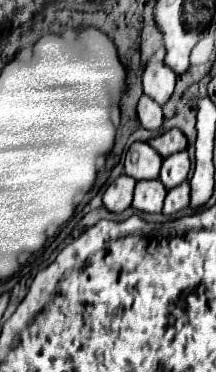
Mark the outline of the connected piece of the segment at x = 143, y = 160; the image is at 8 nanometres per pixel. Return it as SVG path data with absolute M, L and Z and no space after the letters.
M135 142L125 154L125 174L135 180L159 178L161 160L163 158L147 142Z

